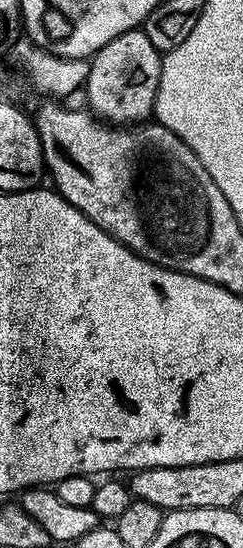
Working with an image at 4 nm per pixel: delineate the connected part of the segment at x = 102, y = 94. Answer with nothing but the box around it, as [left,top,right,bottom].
[83,30,162,126]

